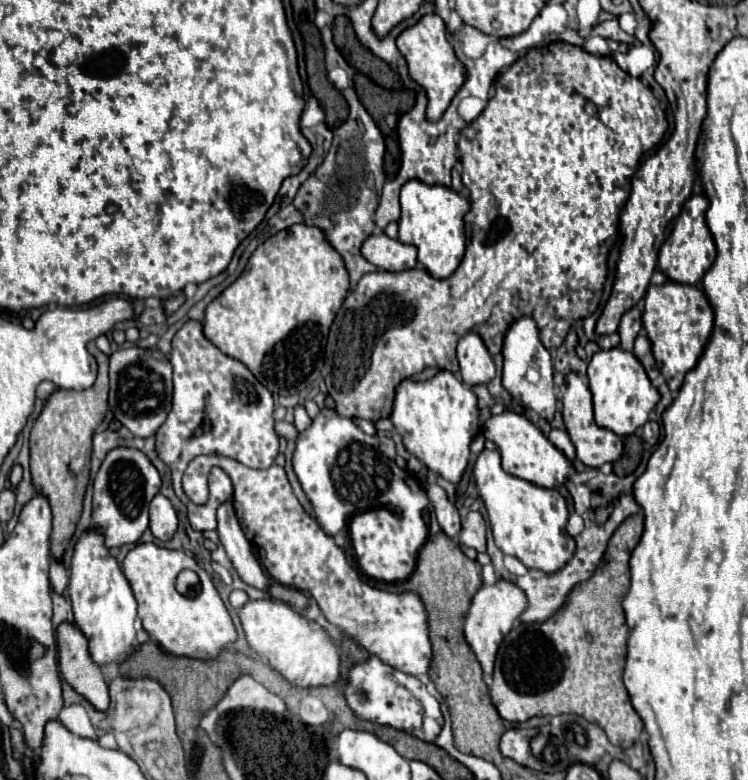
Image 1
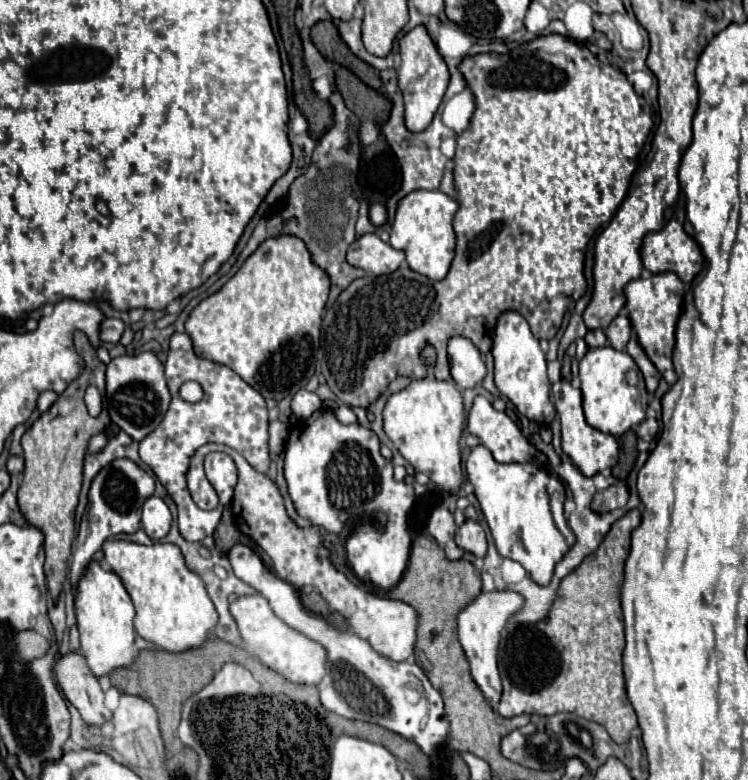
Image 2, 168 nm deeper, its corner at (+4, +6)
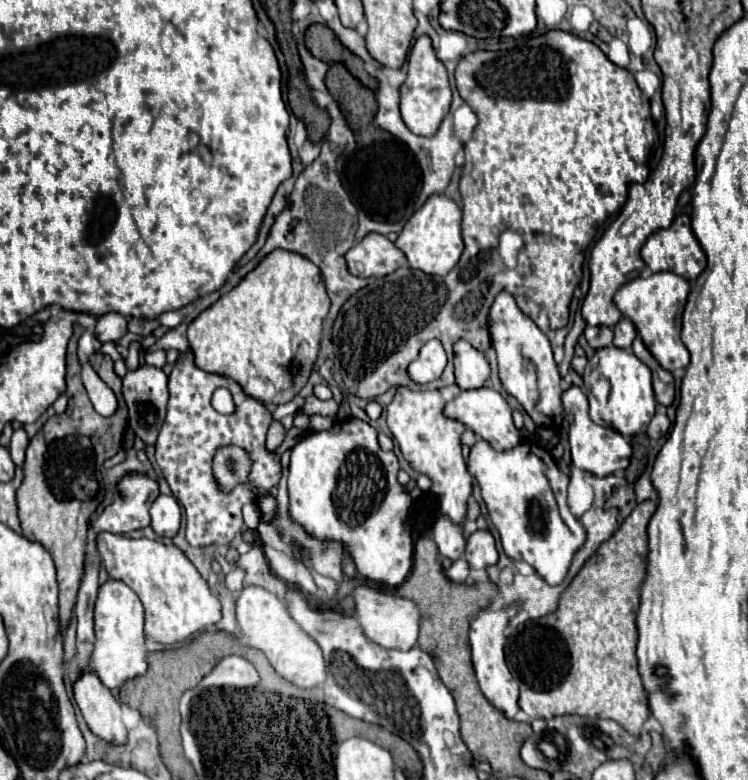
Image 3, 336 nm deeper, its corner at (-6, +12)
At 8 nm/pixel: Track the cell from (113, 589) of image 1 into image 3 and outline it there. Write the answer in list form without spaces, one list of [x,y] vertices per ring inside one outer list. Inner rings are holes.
[[[107,580],[99,588],[95,604],[95,650],[91,656],[91,670],[109,688],[121,688],[127,680],[147,672],[147,650],[143,634],[143,604],[137,594],[123,582]]]

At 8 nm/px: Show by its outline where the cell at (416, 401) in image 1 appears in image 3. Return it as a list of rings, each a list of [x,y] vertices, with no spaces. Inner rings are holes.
[[[445,386],[441,390],[409,390],[397,388],[393,402],[387,406],[387,426],[393,438],[399,442],[403,458],[409,466],[431,478],[431,492],[439,496],[439,516],[447,516],[453,524],[461,526],[467,516],[467,498],[471,496],[471,474],[461,456],[461,434],[465,426],[461,422],[443,416],[443,406],[455,398],[461,390]]]

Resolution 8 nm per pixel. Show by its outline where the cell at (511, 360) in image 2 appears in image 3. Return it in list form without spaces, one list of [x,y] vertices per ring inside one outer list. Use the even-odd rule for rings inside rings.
[[[501,292],[495,298],[489,310],[487,326],[491,334],[491,346],[497,352],[499,378],[505,392],[525,408],[525,412],[537,426],[561,426],[565,416],[561,406],[561,376],[557,364],[553,362],[551,344],[547,336],[535,326],[535,322],[531,322],[531,318],[527,318],[519,310],[515,298],[511,298],[509,292]]]

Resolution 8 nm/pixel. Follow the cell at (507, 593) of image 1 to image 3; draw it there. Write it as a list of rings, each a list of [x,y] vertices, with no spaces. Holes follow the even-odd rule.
[[[509,606],[509,608],[487,608],[483,610],[473,622],[471,622],[471,646],[473,646],[473,666],[475,666],[475,676],[477,682],[481,686],[481,692],[485,694],[485,698],[499,710],[503,712],[505,718],[515,720],[515,714],[519,712],[519,684],[505,662],[505,628],[511,620],[511,616],[515,614],[517,606]]]

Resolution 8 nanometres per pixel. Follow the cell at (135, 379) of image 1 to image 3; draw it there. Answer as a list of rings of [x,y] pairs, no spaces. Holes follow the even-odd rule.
[[[139,366],[135,372],[127,372],[123,378],[123,396],[129,408],[129,426],[133,432],[147,444],[155,446],[161,424],[165,422],[167,412],[167,376],[161,368],[155,366]]]

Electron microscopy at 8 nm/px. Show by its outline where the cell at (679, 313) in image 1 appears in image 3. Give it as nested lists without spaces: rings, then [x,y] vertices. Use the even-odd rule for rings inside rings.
[[[657,272],[657,274],[643,274],[635,280],[621,286],[615,294],[613,302],[623,316],[627,316],[641,336],[647,350],[665,370],[677,370],[689,366],[689,350],[683,346],[681,340],[681,316],[683,306],[689,296],[689,282],[683,276],[673,272]]]

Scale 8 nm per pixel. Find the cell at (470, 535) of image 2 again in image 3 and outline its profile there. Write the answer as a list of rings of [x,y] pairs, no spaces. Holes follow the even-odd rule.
[[[477,530],[475,534],[471,534],[465,548],[465,560],[469,562],[469,568],[473,570],[481,570],[481,568],[489,568],[497,564],[495,540],[489,530],[485,532]]]

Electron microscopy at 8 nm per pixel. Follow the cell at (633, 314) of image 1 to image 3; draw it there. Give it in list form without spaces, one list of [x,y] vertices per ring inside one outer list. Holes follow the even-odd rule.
[[[621,318],[621,320],[617,322],[617,326],[613,328],[613,332],[615,332],[613,344],[615,344],[617,348],[623,348],[623,350],[629,350],[633,338],[637,336],[637,334],[635,334],[635,326],[631,326],[631,322],[627,322],[627,318]]]

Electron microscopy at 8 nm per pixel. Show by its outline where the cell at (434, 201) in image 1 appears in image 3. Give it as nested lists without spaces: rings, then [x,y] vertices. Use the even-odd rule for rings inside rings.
[[[433,194],[423,208],[419,208],[405,228],[401,230],[395,246],[407,256],[407,262],[411,268],[421,270],[431,276],[445,276],[453,270],[453,266],[459,262],[459,256],[463,252],[463,240],[461,240],[461,210],[459,206],[443,196]]]

